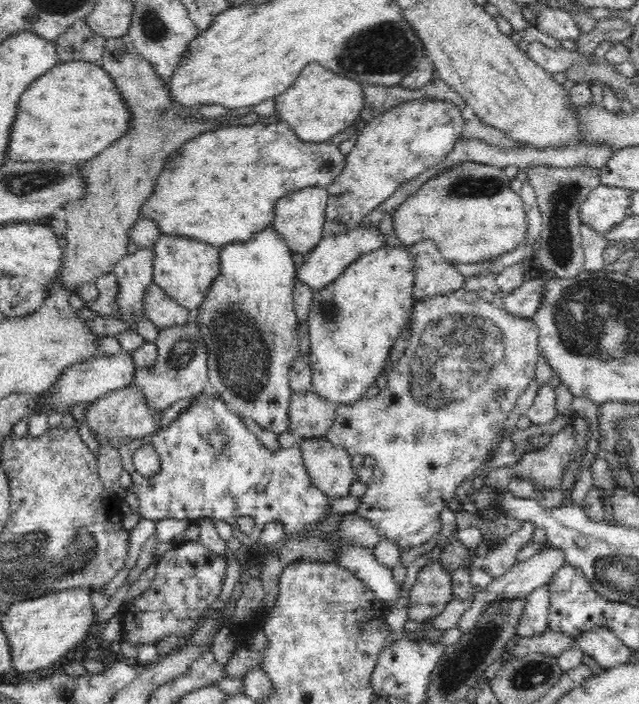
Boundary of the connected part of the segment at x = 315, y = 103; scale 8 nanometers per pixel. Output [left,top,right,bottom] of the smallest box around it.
[274,62,364,143]

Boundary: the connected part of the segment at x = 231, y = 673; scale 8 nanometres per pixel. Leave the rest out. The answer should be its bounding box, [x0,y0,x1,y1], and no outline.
[224,632,266,678]

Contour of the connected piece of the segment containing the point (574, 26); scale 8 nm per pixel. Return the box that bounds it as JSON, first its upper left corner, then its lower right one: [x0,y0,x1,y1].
[534,5,583,41]

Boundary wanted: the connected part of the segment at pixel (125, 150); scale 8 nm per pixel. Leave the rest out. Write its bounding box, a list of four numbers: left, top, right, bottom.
[59,36,227,293]

